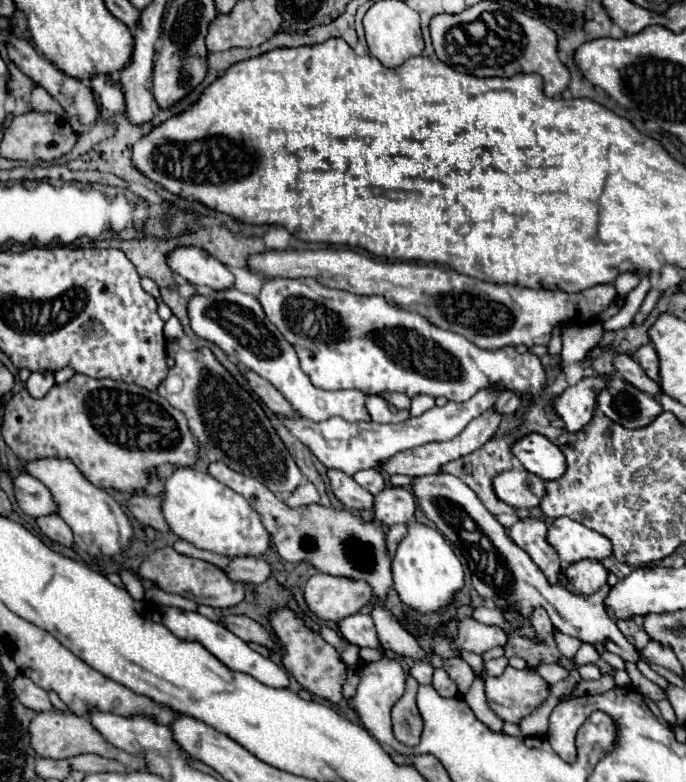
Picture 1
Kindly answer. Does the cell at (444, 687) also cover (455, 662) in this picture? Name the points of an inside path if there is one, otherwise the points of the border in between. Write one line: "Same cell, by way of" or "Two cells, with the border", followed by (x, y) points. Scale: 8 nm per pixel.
Two cells, with the border (442, 667), (450, 675), (451, 681), (453, 681), (453, 683), (457, 685), (460, 696)

